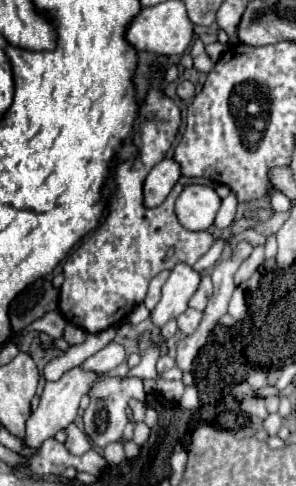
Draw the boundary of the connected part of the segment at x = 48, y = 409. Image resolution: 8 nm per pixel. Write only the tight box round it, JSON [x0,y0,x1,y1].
[24,368,98,448]

